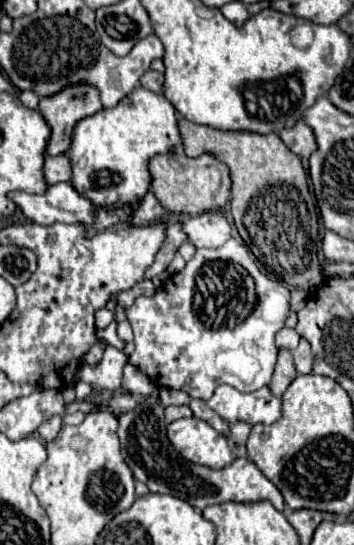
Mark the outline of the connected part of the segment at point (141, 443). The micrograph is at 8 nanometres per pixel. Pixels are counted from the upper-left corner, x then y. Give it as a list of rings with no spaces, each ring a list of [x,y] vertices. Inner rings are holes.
[[[155,397],[141,399],[137,409],[127,411],[119,417],[119,441],[121,441],[121,453],[131,467],[137,481],[147,483],[151,493],[169,493],[175,495],[187,503],[191,503],[195,509],[205,509],[209,505],[221,505],[221,503],[257,503],[257,499],[269,499],[277,511],[285,509],[285,501],[281,491],[257,469],[257,465],[249,459],[235,459],[225,469],[209,469],[195,463],[185,461],[175,453],[171,447],[167,435],[165,435],[165,419],[163,419],[163,405],[157,403]]]

